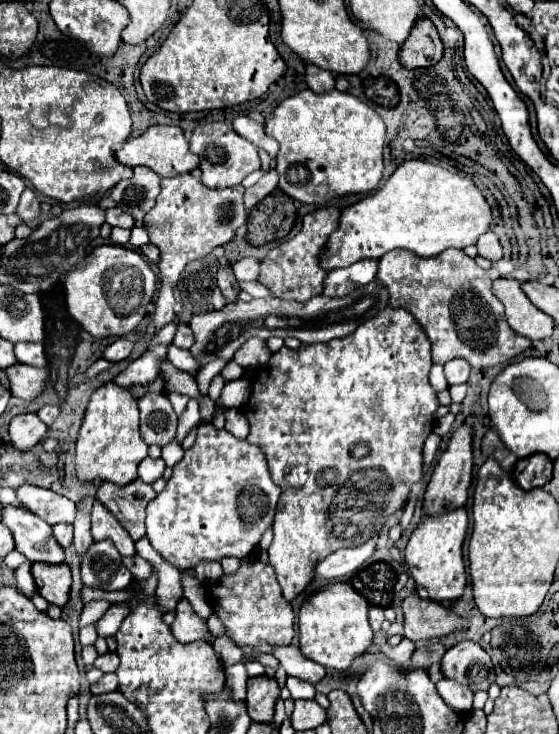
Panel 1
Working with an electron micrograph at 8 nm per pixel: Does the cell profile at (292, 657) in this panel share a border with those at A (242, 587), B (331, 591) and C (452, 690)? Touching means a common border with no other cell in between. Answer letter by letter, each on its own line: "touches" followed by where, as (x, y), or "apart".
A: touches (280, 646)
B: touches (311, 659)
C: apart

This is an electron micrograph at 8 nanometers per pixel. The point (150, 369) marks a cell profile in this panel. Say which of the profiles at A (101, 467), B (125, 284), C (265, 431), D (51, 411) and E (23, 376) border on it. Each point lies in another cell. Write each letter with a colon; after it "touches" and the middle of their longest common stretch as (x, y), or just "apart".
A: touches (119, 385)
B: apart
C: apart
D: apart
E: apart

